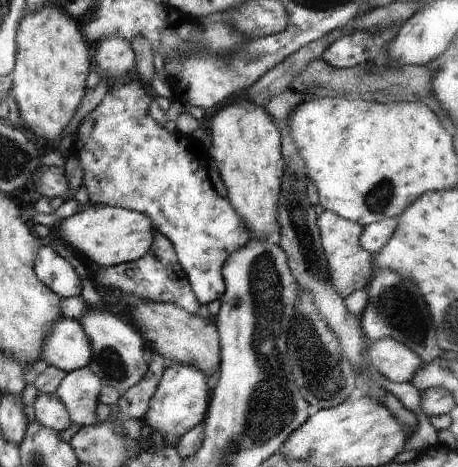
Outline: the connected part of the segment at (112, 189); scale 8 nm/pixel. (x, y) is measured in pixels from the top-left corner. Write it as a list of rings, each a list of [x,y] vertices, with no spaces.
[[[140,80],[121,85],[112,83],[101,103],[79,124],[74,152],[83,167],[83,184],[87,187],[89,202],[94,206],[115,206],[147,215],[154,227],[173,244],[199,303],[209,305],[223,297],[226,288],[223,266],[235,251],[247,245],[251,233],[231,203],[213,189],[205,168],[211,160],[208,148],[193,135],[180,131],[170,133],[164,125],[149,117],[149,103],[154,96],[148,85]]]

